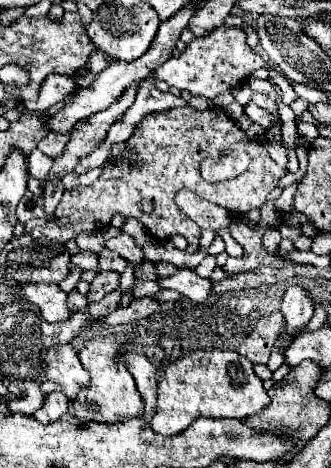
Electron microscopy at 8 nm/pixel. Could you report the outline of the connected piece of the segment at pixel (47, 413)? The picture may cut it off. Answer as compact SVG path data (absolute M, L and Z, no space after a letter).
M55 391L55 393L49 393L45 397L43 407L35 411L35 419L39 423L43 423L43 425L49 425L49 423L55 423L67 411L69 411L69 399L67 399L67 395Z

